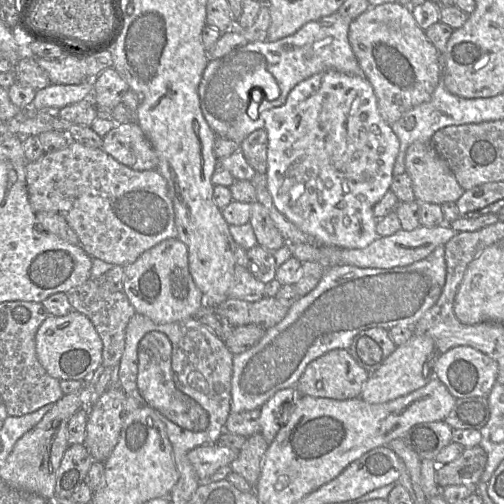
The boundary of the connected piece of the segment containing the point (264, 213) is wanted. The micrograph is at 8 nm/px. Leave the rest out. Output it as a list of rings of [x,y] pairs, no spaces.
[[[258,201],[251,204],[250,224],[258,245],[269,251],[283,246],[285,240],[272,221],[267,209]]]

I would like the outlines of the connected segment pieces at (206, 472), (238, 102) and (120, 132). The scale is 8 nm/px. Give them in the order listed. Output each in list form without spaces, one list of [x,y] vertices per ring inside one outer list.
[[[206,444],[190,450],[187,454],[200,482],[207,481],[220,467],[230,465],[239,450],[217,444]]]
[[[336,12],[330,16],[313,20],[302,26],[296,33],[275,42],[248,42],[219,59],[210,59],[198,86],[202,113],[217,137],[237,142],[239,145],[253,131],[265,127],[263,112],[260,116],[258,103],[252,101],[265,99],[270,101],[270,109],[285,103],[289,92],[301,81],[321,72],[335,70],[345,74],[365,76],[348,38],[348,30],[353,19]]]
[[[136,121],[116,124],[103,137],[102,150],[133,170],[155,170],[158,165],[156,153]]]

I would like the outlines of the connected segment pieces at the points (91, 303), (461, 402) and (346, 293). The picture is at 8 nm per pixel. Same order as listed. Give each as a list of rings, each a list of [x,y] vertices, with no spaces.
[[[90,278],[83,284],[72,288],[66,293],[75,311],[86,315],[98,332],[102,344],[102,363],[104,367],[113,368],[120,364],[125,348],[125,331],[131,317],[136,313],[124,291],[112,292],[101,286],[96,279]]]
[[[464,397],[456,399],[453,409],[444,421],[453,429],[480,430],[489,418],[488,398]]]
[[[439,245],[427,257],[407,266],[383,269],[339,265],[327,268],[317,286],[299,298],[278,324],[267,329],[252,348],[233,356],[231,412],[261,408],[279,390],[294,387],[310,362],[333,349],[348,350],[354,337],[364,330],[375,327],[388,330],[396,326],[413,327],[437,302],[445,280],[444,245]]]

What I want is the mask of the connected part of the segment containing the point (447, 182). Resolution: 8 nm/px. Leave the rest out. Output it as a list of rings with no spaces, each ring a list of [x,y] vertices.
[[[413,142],[406,150],[405,170],[412,180],[412,188],[419,203],[443,204],[456,202],[464,193],[447,163],[436,153],[431,142]]]

